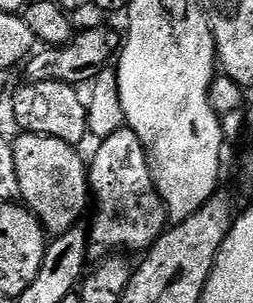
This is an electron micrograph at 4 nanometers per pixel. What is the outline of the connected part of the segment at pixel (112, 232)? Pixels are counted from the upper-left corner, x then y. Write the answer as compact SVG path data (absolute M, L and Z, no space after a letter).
M124 128L113 132L113 136L102 139L98 143L95 155L89 158L89 194L93 199L95 219L89 225L89 238L99 250L119 250L124 246L127 250L146 252L155 245L155 241L168 229L169 219L166 204L154 187L153 176L150 175L149 160L141 140L131 129Z

